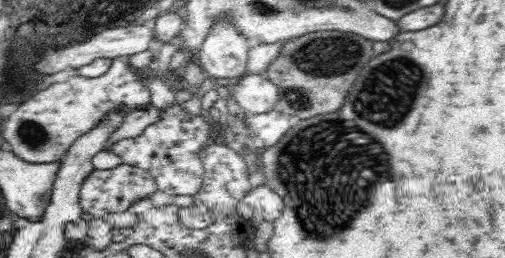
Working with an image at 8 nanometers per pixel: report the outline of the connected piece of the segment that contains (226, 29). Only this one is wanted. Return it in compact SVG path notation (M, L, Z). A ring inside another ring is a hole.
M220 22L211 27L201 50L194 58L213 81L234 79L247 73L246 63L250 49L249 40L240 35L230 22Z

